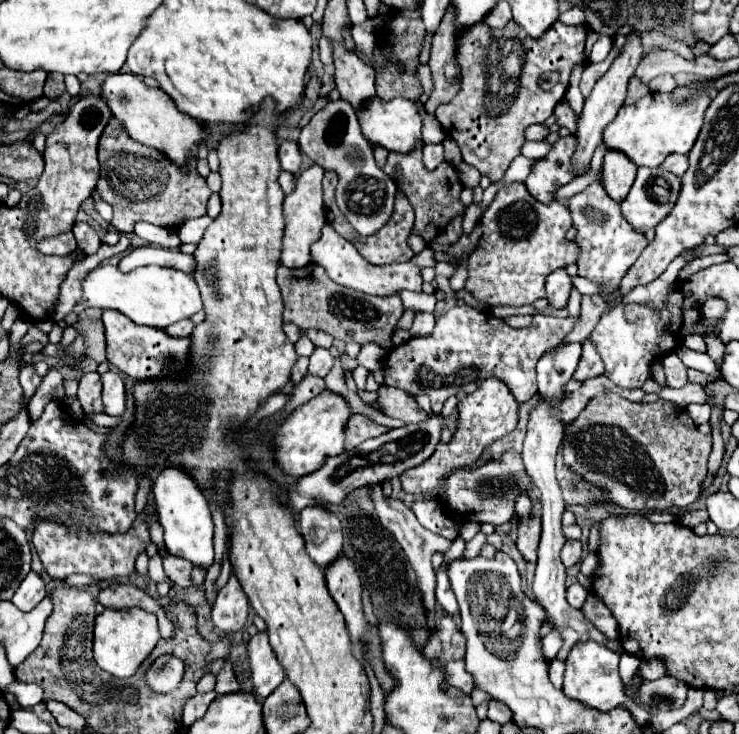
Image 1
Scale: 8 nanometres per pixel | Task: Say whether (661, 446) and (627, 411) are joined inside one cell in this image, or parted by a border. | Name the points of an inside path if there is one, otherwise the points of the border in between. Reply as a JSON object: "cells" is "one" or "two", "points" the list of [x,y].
{"cells":"one","points":[[645,428]]}

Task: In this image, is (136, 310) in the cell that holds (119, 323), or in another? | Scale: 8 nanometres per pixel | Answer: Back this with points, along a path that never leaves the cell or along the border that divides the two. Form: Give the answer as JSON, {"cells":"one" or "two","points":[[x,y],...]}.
{"cells":"two","points":[[104,309],[122,312],[133,320],[135,324],[165,329]]}

